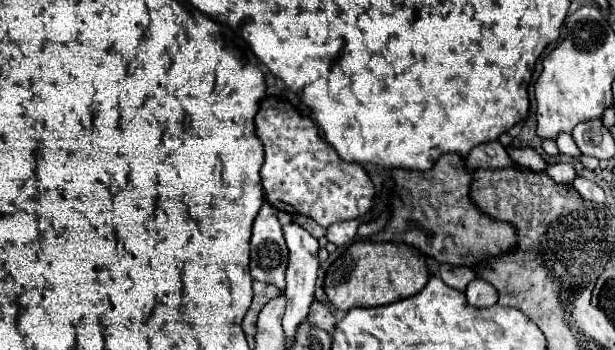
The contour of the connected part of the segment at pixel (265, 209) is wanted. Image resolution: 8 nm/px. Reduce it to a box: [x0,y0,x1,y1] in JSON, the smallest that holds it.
[251,203,289,291]

